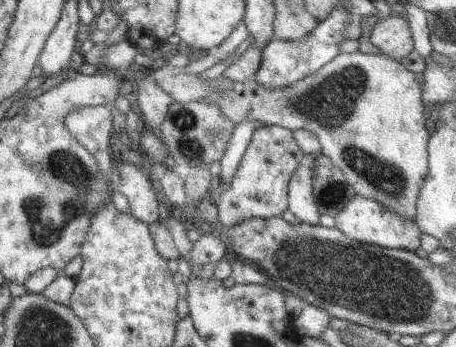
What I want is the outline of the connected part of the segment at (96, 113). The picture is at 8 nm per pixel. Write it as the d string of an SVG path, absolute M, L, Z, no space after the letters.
M110 105L75 109L63 117L63 126L95 159L97 171L108 179L110 171L109 129L112 127Z

